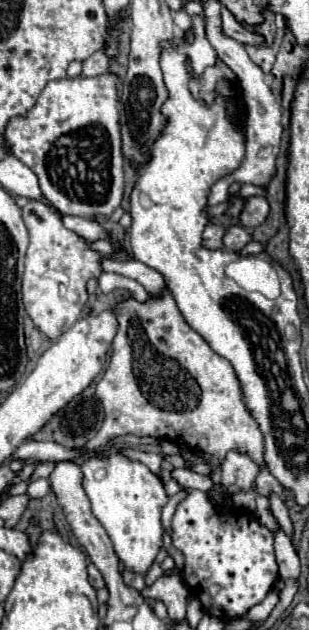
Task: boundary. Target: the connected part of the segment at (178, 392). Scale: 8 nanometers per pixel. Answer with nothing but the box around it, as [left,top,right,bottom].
[83,290,283,496]

